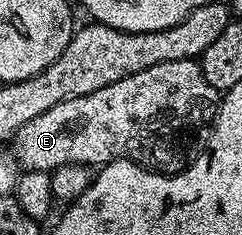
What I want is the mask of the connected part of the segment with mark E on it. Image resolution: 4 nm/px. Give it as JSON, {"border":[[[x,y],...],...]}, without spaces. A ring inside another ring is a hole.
{"border":[[[181,59],[177,63],[157,63],[157,67],[149,67],[145,71],[137,71],[137,75],[109,83],[109,87],[101,87],[101,91],[93,91],[77,99],[65,99],[57,103],[57,107],[49,107],[45,115],[29,119],[29,123],[25,123],[25,127],[21,127],[17,134],[17,160],[24,170],[54,171],[69,163],[102,167],[111,161],[120,160],[124,151],[132,148],[135,143],[131,141],[137,140],[142,133],[149,132],[151,125],[159,125],[162,121],[167,125],[199,125],[206,117],[208,120],[212,116],[220,100],[220,90],[209,87],[198,60]]]}

